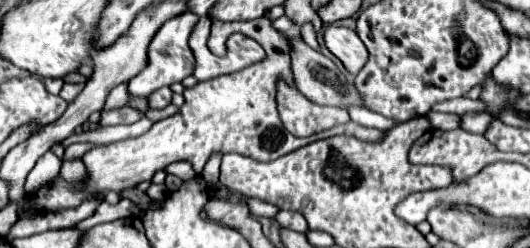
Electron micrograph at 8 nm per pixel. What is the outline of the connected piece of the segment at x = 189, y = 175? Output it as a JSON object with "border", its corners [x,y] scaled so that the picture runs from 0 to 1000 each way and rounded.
{"border":[[[325,653],[321,669],[313,669],[313,702],[328,702],[343,726],[362,726],[366,718],[366,685],[362,685],[358,653]]]}

